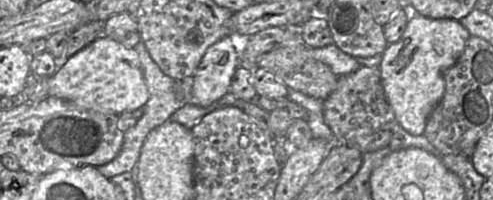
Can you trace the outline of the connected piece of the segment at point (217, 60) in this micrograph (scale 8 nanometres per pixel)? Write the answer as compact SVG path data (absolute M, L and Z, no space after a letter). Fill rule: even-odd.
M225 36L208 48L196 69L193 75L190 103L202 108L217 103L224 95L230 92L231 82L238 67L238 55L230 37Z

